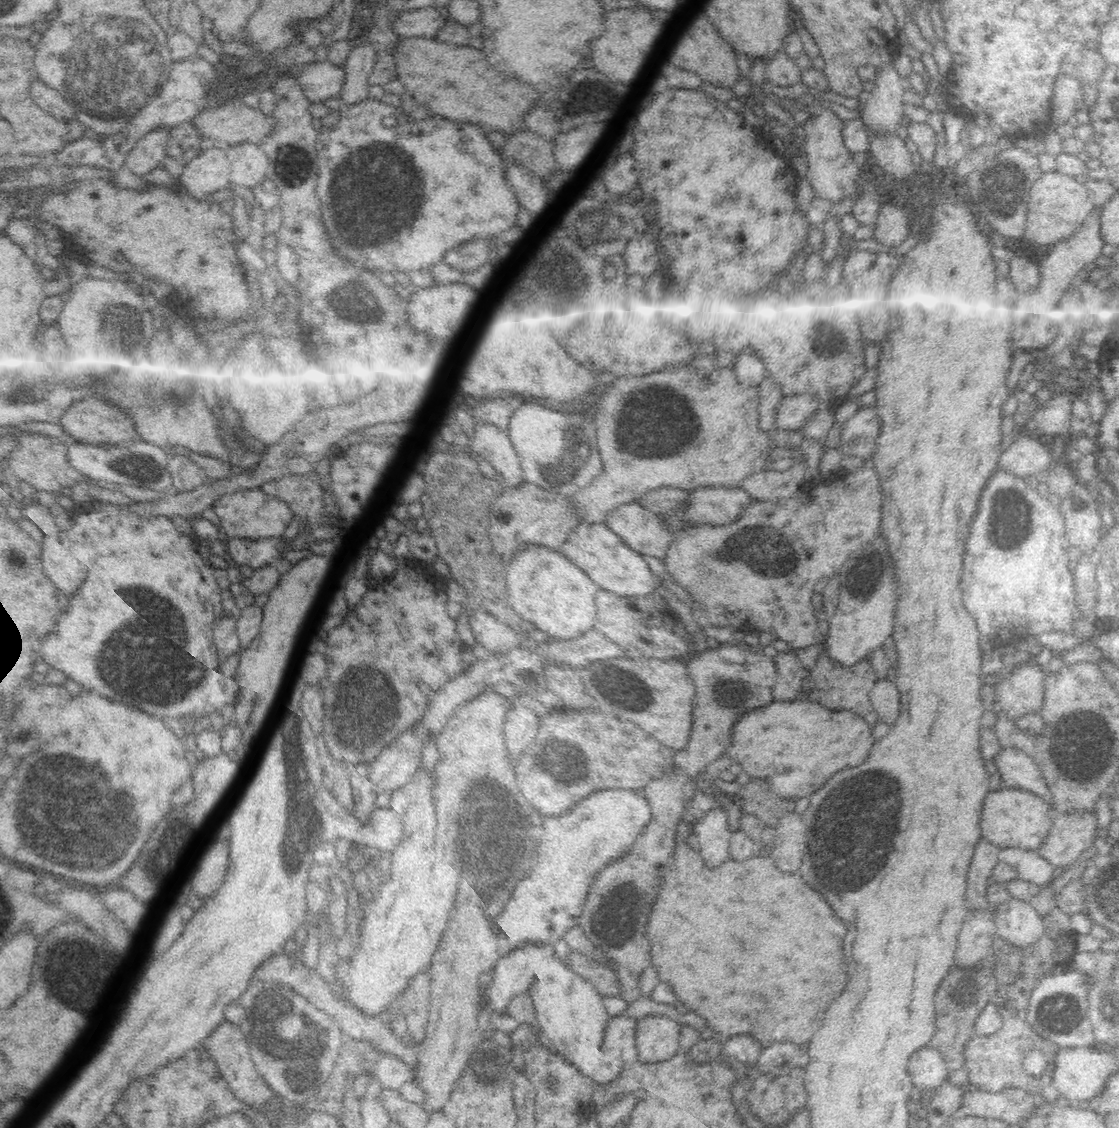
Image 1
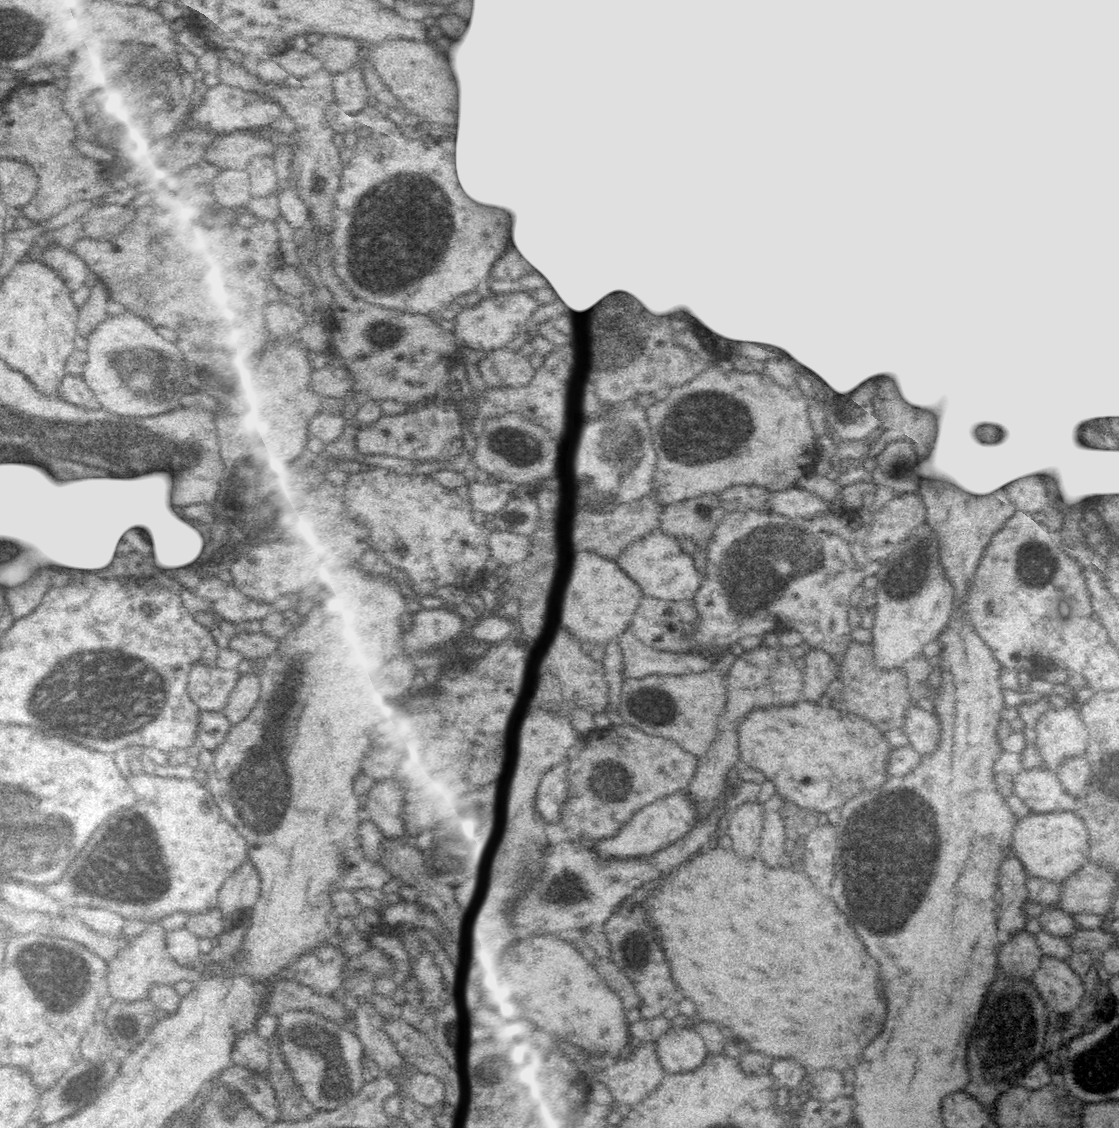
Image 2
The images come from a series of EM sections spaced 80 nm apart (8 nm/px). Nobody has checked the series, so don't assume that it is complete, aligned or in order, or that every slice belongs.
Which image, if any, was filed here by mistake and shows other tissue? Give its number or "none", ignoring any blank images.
none

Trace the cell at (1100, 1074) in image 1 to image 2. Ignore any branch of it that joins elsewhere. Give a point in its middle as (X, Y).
(1108, 1126)

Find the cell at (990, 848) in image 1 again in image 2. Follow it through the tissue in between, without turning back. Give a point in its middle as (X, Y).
(1014, 888)

